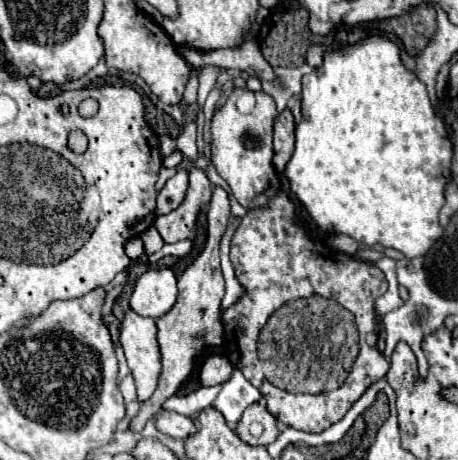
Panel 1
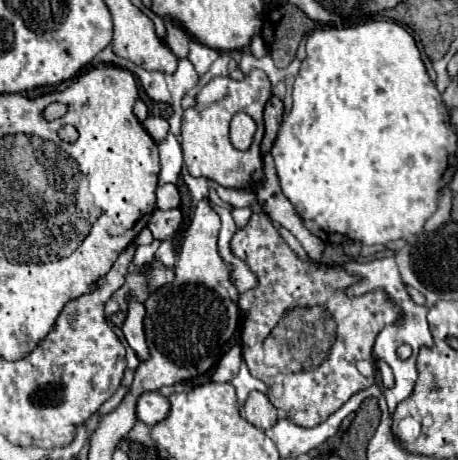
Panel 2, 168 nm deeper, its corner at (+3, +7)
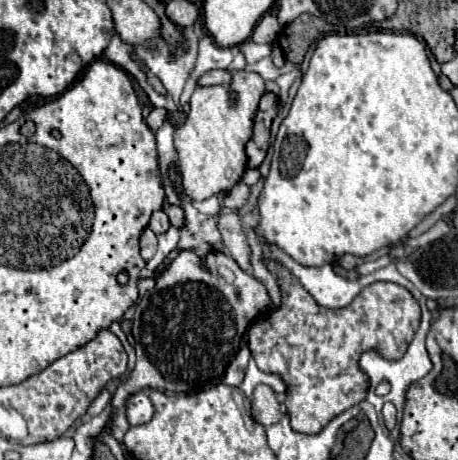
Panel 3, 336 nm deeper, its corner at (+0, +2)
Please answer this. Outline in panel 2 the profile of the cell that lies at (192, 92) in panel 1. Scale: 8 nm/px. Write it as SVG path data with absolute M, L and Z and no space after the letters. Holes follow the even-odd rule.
M166 24L166 44L178 58L188 58L188 46L190 46L190 36L188 32L178 26L178 24Z

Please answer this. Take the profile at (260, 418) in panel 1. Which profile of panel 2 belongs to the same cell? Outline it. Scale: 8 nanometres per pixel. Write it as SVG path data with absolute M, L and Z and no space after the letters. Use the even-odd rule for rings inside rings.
M250 392L244 404L244 418L260 430L272 428L278 420L278 410L270 404L268 396L262 392Z

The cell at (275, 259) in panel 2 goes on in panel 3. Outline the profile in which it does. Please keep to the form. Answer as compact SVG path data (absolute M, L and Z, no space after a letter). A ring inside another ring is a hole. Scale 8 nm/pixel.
M271 259L269 267L279 277L283 303L251 325L249 349L261 371L279 373L289 385L285 407L293 429L313 435L337 417L337 413L365 399L367 377L357 365L361 353L371 349L388 360L404 356L419 327L421 309L417 299L395 283L373 283L345 309L325 309L277 261Z

